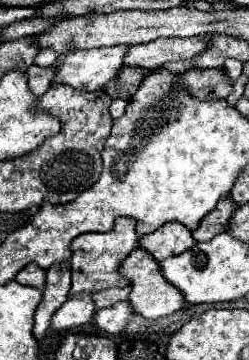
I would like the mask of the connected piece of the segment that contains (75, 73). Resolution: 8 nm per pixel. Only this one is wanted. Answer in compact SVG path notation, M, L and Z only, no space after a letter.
M129 45L73 51L63 65L59 63L53 83L71 85L79 91L99 91L117 77L127 53Z

